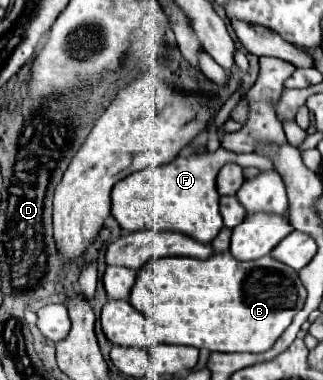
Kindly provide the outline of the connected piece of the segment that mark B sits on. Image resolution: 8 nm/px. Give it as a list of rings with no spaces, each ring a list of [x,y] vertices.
[[[228,251],[226,253],[214,253],[210,255],[208,259],[192,259],[192,257],[158,257],[154,261],[148,261],[136,275],[136,283],[130,291],[130,305],[134,309],[138,309],[142,315],[144,315],[144,339],[146,339],[146,345],[144,347],[132,347],[132,349],[146,349],[154,345],[168,344],[168,345],[190,345],[190,347],[196,347],[196,349],[208,349],[208,351],[222,351],[222,353],[234,353],[234,351],[246,351],[246,353],[264,353],[268,351],[270,347],[274,347],[276,339],[286,331],[286,327],[292,323],[292,317],[304,307],[304,301],[306,301],[306,289],[304,285],[300,283],[298,279],[298,273],[272,259],[270,255],[266,255],[264,259],[256,259],[256,261],[238,261],[234,259]]]

